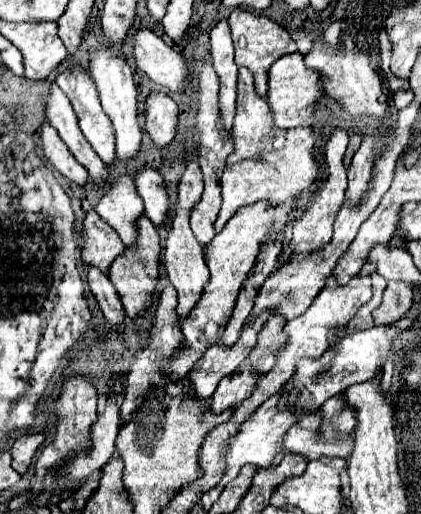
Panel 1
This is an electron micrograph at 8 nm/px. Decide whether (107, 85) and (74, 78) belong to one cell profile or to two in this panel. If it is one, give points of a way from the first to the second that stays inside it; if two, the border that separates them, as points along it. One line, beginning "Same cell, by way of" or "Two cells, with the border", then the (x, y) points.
Two cells, with the border (87, 69), (98, 88), (102, 107), (106, 115), (112, 120), (115, 129), (117, 158)

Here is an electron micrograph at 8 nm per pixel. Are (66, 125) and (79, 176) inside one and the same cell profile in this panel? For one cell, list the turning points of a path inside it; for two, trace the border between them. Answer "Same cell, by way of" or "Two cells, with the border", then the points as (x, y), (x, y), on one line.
Two cells, with the border (46, 121), (56, 129), (60, 139), (66, 143), (72, 155), (85, 167), (85, 170), (88, 170), (90, 181)

